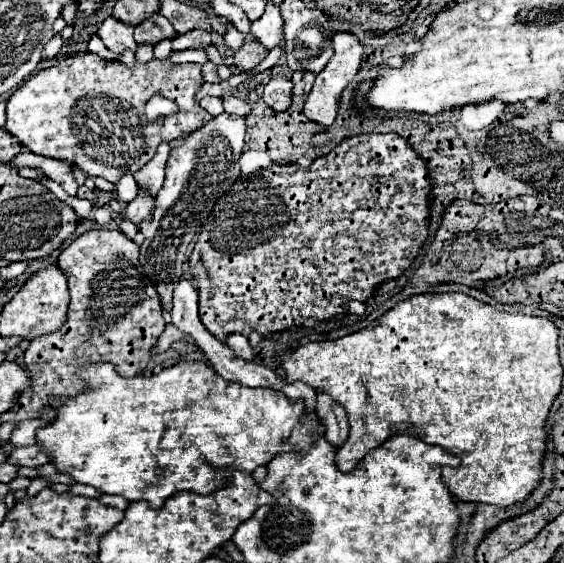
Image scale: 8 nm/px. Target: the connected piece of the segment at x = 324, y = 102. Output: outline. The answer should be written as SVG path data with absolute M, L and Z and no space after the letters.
M337 31L331 41L333 41L333 51L335 53L333 53L331 61L325 65L325 69L321 73L317 73L313 89L311 89L311 93L305 99L305 115L307 115L307 119L317 121L317 123L321 123L325 127L329 127L335 121L339 95L345 89L345 85L353 79L353 75L357 73L357 69L359 69L359 65L363 61L363 45L359 43L359 39L353 33Z

